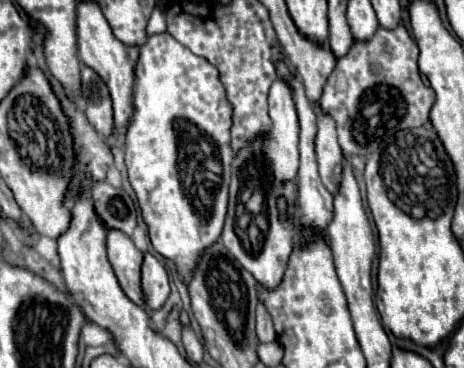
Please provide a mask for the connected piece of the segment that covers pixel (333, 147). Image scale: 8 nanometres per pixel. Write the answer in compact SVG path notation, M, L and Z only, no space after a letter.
M314 105L314 111L318 115L318 135L316 135L316 159L318 159L318 171L322 177L324 187L336 195L336 189L340 185L340 173L342 173L342 149L336 139L336 125L332 117L324 115L320 105Z

